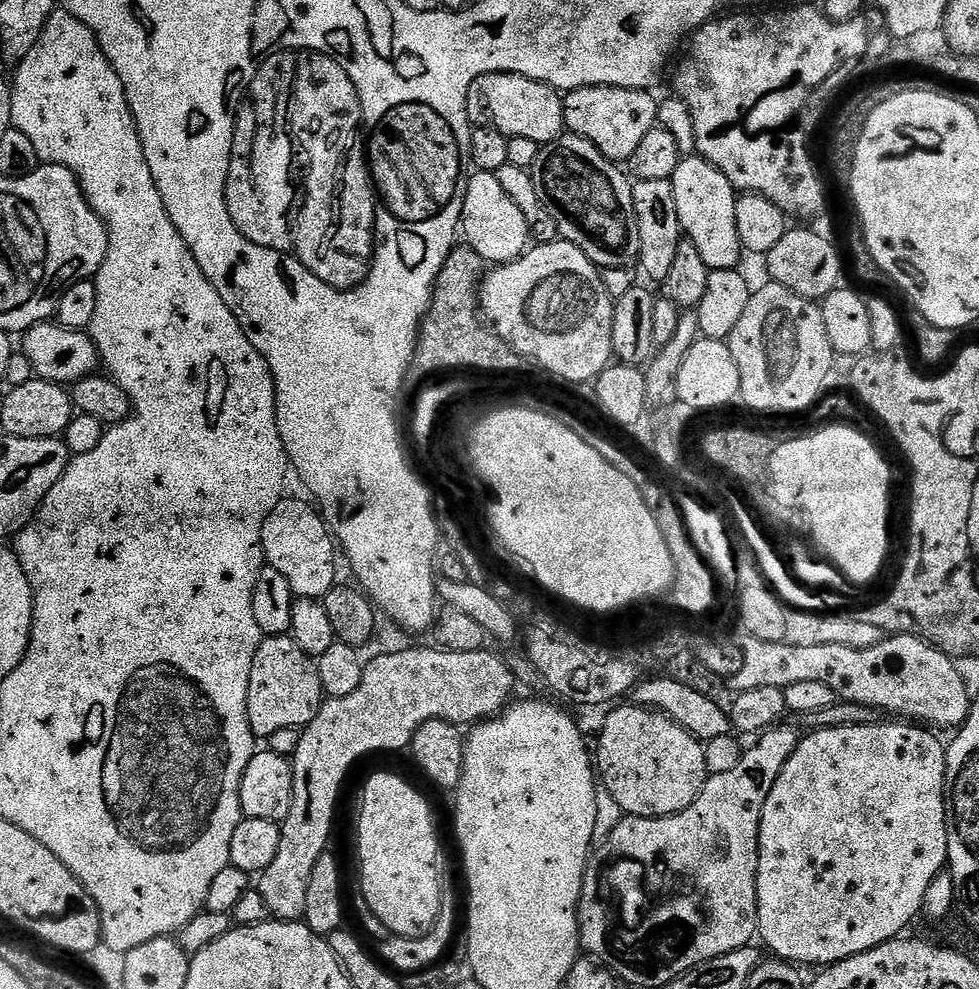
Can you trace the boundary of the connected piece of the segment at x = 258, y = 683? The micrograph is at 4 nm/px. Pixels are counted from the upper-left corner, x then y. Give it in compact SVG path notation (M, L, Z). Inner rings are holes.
M291 635L261 639L254 654L248 691L248 725L257 738L267 738L277 730L304 729L325 699L316 660L307 656Z

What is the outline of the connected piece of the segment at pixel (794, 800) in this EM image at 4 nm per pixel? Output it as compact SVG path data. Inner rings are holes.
M877 722L875 724L847 724L844 728L817 728L809 731L807 735L801 739L800 744L794 750L794 754L790 754L790 758L786 762L786 766L782 766L782 774L778 774L778 782L774 782L774 786L770 790L770 794L766 798L766 806L762 810L762 818L760 819L760 857L758 858L758 878L756 879L756 889L758 890L758 925L759 939L764 939L764 944L769 948L773 957L781 960L789 961L797 966L805 966L804 964L820 964L819 966L827 966L836 964L840 960L850 958L854 954L862 954L866 950L870 950L874 946L884 944L888 940L897 939L901 935L900 932L915 916L921 915L924 907L924 899L926 898L926 889L930 887L930 882L934 882L934 878L940 872L945 871L948 863L948 819L946 818L946 806L944 805L944 779L946 778L946 744L940 741L935 731L929 730L924 726L917 726L912 722L896 722L900 724L883 724Z

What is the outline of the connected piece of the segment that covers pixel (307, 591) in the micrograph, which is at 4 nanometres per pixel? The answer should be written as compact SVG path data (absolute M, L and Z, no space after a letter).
M285 498L278 506L274 506L262 526L264 559L267 567L278 570L278 574L283 574L286 582L290 582L293 597L323 601L325 594L338 583L338 545L328 531L323 516L311 503L308 504Z

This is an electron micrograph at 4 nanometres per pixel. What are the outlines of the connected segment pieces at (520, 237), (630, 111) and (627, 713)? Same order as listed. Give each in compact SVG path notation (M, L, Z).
M473 171L466 180L466 198L460 215L462 236L467 247L472 248L489 265L499 266L518 259L528 251L530 237L526 217L522 210L506 195L498 182L495 172Z
M579 88L567 93L564 102L564 126L573 136L584 136L598 151L613 162L631 161L638 142L650 128L657 127L657 97L642 94L638 88Z
M631 702L609 712L594 744L594 767L603 791L622 812L642 818L673 816L686 810L710 775L701 741L664 713Z

